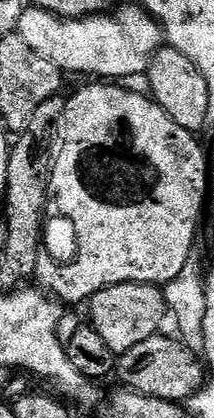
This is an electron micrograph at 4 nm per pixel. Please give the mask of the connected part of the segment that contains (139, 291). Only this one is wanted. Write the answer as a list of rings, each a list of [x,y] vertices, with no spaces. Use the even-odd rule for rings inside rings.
[[[128,282],[127,284],[111,284],[111,288],[103,288],[89,297],[87,303],[88,325],[99,332],[99,336],[111,348],[114,356],[123,352],[131,352],[143,340],[151,340],[161,329],[161,321],[167,318],[164,292],[162,287],[152,286],[146,282]]]

